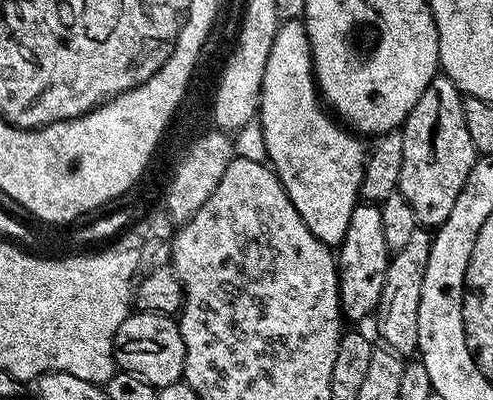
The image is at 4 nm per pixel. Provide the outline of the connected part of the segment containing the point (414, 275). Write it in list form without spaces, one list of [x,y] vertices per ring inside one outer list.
[[[418,227],[414,231],[414,236],[403,245],[402,251],[389,256],[388,266],[382,279],[382,295],[376,305],[374,322],[376,321],[376,329],[384,340],[381,342],[405,359],[411,358],[418,350],[418,307],[422,303],[422,283],[426,279],[426,267],[430,263],[432,239],[433,234],[427,228]]]

